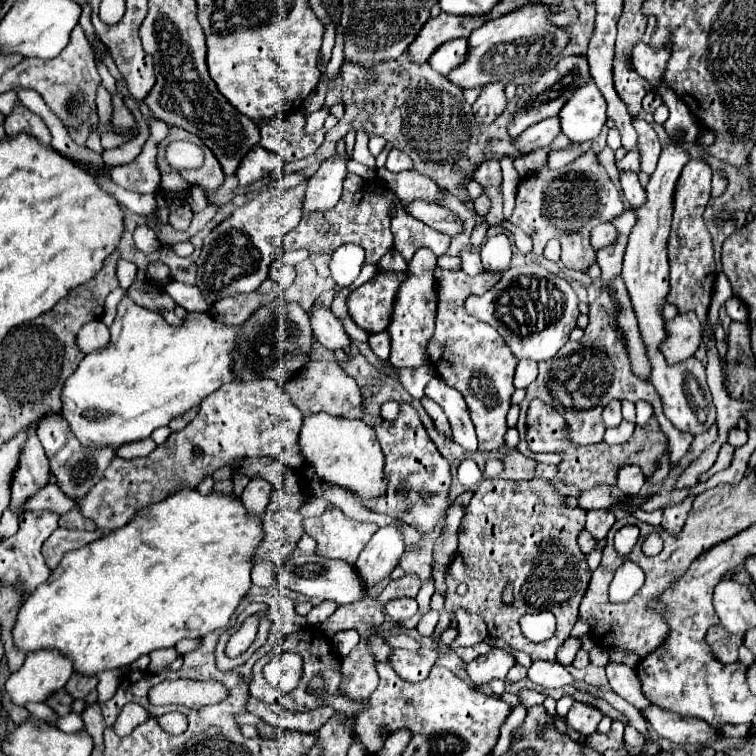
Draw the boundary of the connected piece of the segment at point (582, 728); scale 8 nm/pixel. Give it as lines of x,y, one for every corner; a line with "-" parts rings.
576,701
572,705
572,709
568,711
566,715
566,721
572,729
576,729
578,733
582,735
590,735
596,731
598,723
602,719
602,711
590,703
582,703
582,701

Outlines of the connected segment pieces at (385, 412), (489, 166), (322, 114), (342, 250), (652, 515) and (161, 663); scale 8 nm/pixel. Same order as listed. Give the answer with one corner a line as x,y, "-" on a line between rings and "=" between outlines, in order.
388,401
381,406
381,415
387,421
393,421
398,417
400,405
395,401
=
490,159
490,161
480,163
478,169
474,171
474,181
478,181
482,187
488,187
488,185
500,187
500,185
502,185
500,163
498,163
496,159
=
322,107
320,111
316,111
316,113
312,113
312,115
308,115
306,117
306,125
304,125
304,131
306,133
314,133
314,131
318,131
318,129
322,129
322,125
324,125
324,119
328,117
328,107
=
346,243
346,247
338,247
338,251
334,251
330,261
332,279
338,285
352,285
360,275
362,263
364,263
362,247
354,243
=
658,509
652,512
636,511
636,513
634,513
634,517
652,526
659,526
662,521
662,514
663,514
663,509
=
165,648
153,651
149,656
150,663
147,667
147,672
159,674
164,672
166,667
177,658
178,653
174,648

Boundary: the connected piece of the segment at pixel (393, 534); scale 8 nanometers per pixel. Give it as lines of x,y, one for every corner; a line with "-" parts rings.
396,517
394,525
378,529
368,545
362,549
354,567
360,575
364,575
368,587
374,587
396,567
400,555
404,553
404,527
408,527
408,523

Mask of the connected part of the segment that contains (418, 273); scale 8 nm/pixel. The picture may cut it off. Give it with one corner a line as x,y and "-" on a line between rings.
426,247
418,249
412,261
408,263
406,279
398,287
392,321
388,327
388,333
392,337
390,361
394,367
420,367
430,363
428,345
434,337
436,309
438,309
438,289
436,289
438,283
434,271
436,271
436,255

